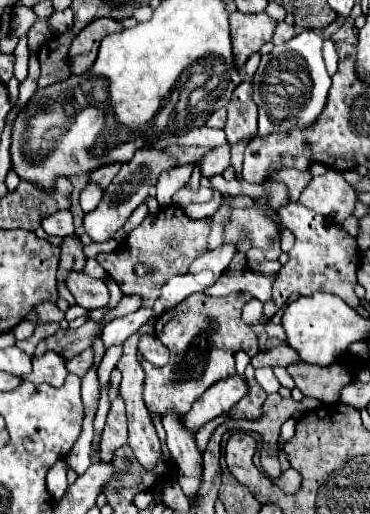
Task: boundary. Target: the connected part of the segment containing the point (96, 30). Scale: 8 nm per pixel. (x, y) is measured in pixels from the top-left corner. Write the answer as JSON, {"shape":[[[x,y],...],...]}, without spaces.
{"shape":[[[95,19],[91,21],[71,43],[67,65],[71,69],[71,75],[83,75],[97,59],[99,43],[105,35],[121,31],[121,23],[115,19]]]}

